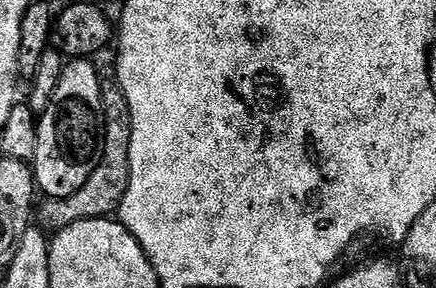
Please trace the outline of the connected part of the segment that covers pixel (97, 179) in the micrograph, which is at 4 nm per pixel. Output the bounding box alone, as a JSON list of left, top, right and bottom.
[35,82,131,234]

